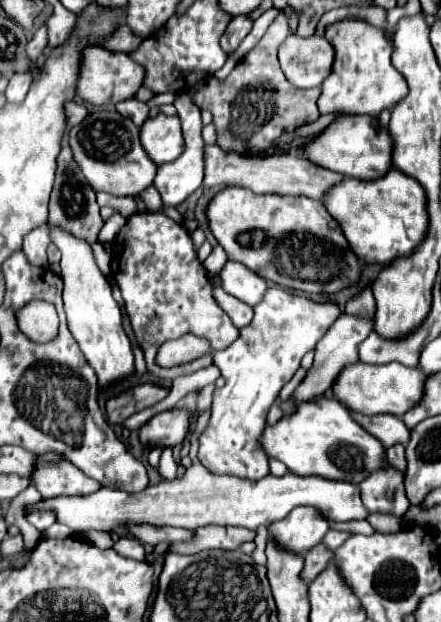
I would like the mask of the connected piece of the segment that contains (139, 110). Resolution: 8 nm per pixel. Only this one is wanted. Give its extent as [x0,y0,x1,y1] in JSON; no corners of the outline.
[116,98,148,126]

